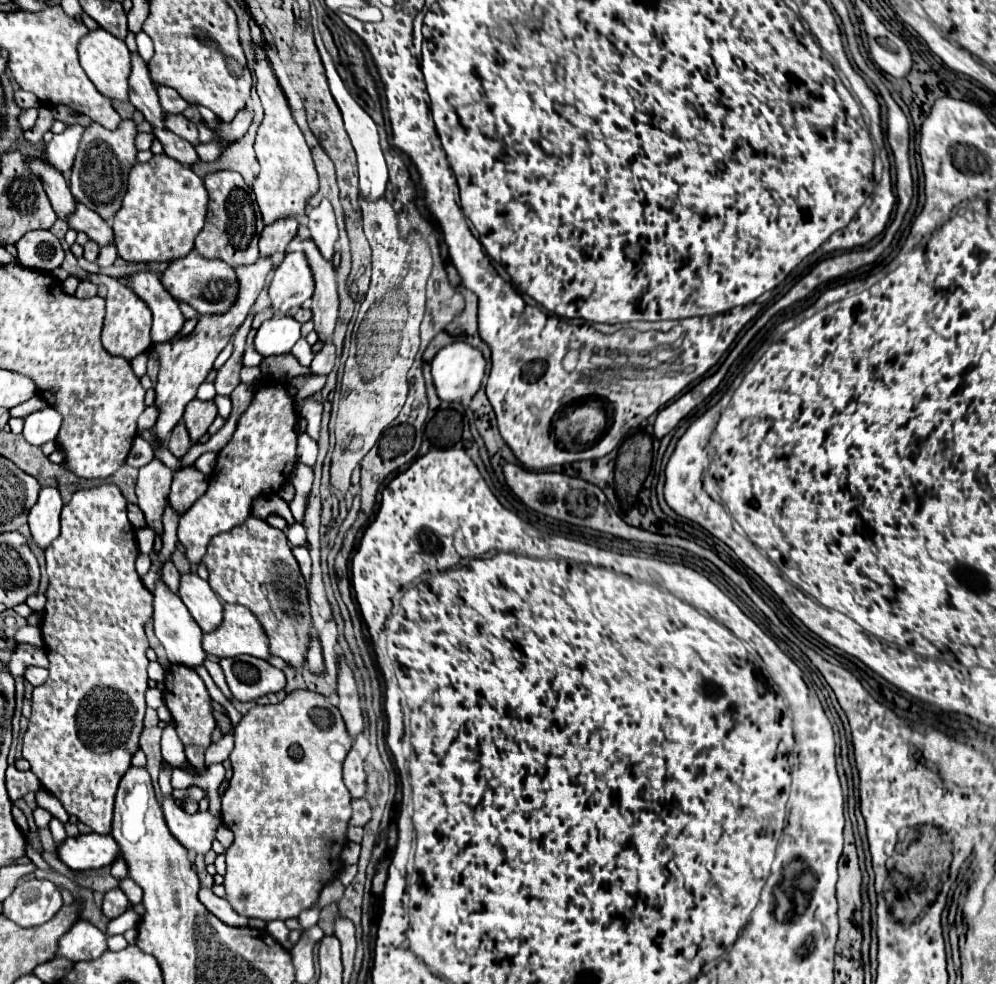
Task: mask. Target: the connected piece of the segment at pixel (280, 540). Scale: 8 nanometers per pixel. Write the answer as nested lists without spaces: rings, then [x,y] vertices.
[[[249,516],[241,528],[215,536],[207,546],[203,562],[207,564],[213,592],[225,602],[237,602],[249,608],[263,624],[269,636],[271,654],[281,656],[289,666],[303,666],[313,622],[305,580],[289,548],[287,536],[265,520]]]

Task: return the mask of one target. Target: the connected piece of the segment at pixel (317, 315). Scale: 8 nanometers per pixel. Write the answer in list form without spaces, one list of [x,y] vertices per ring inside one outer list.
[[[313,240],[303,242],[303,252],[307,254],[309,266],[315,278],[315,294],[313,294],[313,324],[319,340],[331,342],[337,318],[339,318],[339,296],[337,296],[337,282],[335,282],[335,268],[327,262]]]

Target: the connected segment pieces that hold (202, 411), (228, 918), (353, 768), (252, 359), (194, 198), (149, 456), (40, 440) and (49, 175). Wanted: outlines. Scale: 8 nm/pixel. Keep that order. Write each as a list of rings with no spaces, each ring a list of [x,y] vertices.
[[[193,400],[187,408],[185,408],[185,416],[183,422],[189,430],[189,436],[193,438],[193,442],[197,442],[207,428],[213,424],[213,420],[217,418],[217,406],[213,400]]]
[[[201,888],[201,890],[199,890],[199,900],[201,900],[201,904],[203,904],[211,914],[215,914],[221,922],[225,922],[225,924],[229,924],[229,926],[247,926],[247,918],[245,918],[245,916],[239,916],[239,914],[227,904],[227,900],[215,896],[211,888]]]
[[[351,750],[343,764],[343,780],[349,788],[353,798],[365,796],[365,772],[363,772],[363,760],[357,754],[357,750]]]
[[[250,330],[247,336],[247,346],[245,346],[245,354],[243,354],[243,364],[245,366],[259,366],[261,364],[261,354],[255,352],[253,348],[253,336],[255,336],[255,330]]]
[[[161,154],[129,172],[129,188],[123,206],[113,218],[117,254],[127,262],[165,262],[187,256],[207,214],[207,190],[203,180],[181,162]]]
[[[137,436],[135,442],[133,442],[133,448],[131,448],[129,456],[127,456],[127,464],[135,466],[135,468],[141,468],[141,466],[149,464],[149,460],[153,460],[153,456],[155,456],[153,446],[147,440]]]
[[[47,406],[45,410],[33,412],[31,416],[25,418],[23,436],[29,444],[43,446],[45,442],[57,438],[59,428],[61,428],[61,414],[55,408]]]
[[[35,158],[29,160],[29,166],[31,166],[31,170],[43,180],[45,192],[47,192],[47,196],[49,196],[49,200],[51,200],[51,206],[53,206],[57,218],[67,222],[69,216],[73,214],[75,198],[73,198],[73,194],[71,194],[71,190],[69,190],[69,186],[67,186],[67,182],[63,180],[61,172],[53,170],[53,166],[45,164],[43,160],[35,160]]]

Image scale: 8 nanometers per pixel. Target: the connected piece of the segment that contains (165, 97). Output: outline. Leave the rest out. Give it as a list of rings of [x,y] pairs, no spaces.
[[[159,86],[157,88],[157,94],[159,94],[159,100],[161,100],[161,106],[167,114],[183,114],[183,110],[189,106],[173,88],[167,88],[167,86]]]

